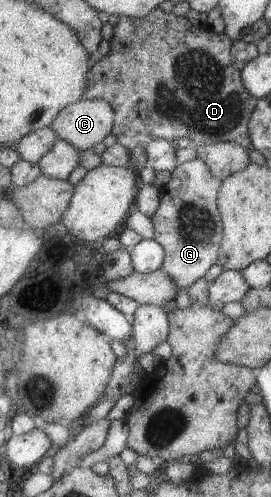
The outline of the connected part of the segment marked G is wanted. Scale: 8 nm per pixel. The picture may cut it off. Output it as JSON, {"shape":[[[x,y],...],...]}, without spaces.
{"shape":[[[195,158],[178,165],[171,179],[161,188],[161,203],[154,214],[155,239],[164,245],[162,272],[188,290],[217,264],[224,242],[224,225],[218,208],[218,194],[223,181],[214,176],[210,166]]]}

